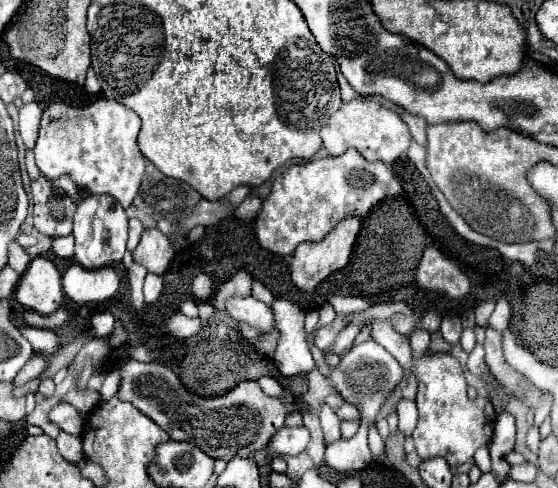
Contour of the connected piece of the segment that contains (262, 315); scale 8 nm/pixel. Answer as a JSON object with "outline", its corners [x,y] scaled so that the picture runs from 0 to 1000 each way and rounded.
{"outline":[[[416,609],[405,621],[405,637],[416,645],[416,654],[444,662],[466,682],[484,682],[495,674],[487,629],[455,609]]]}

